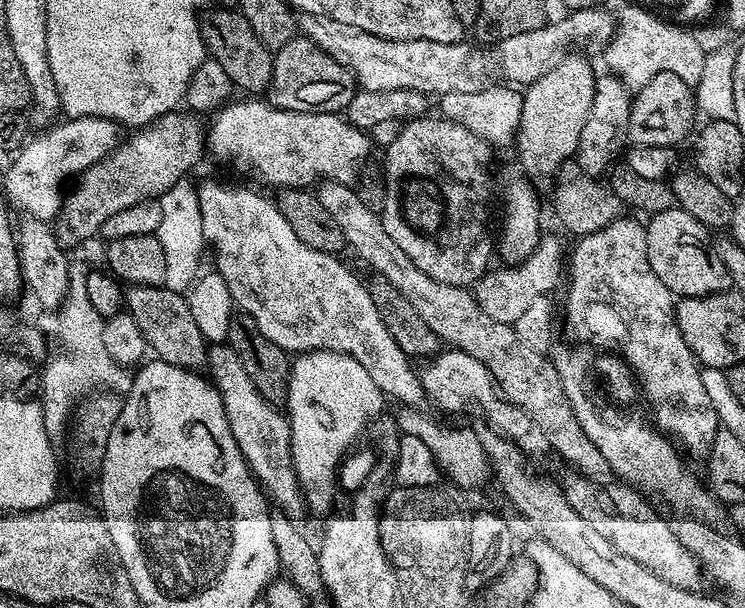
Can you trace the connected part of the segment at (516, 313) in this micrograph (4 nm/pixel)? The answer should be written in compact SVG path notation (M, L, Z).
M545 239L518 266L501 266L495 270L489 269L473 285L472 293L489 318L503 324L515 325L519 317L530 307L534 298L555 293L556 283L562 280L562 266L560 270L560 244L556 240Z

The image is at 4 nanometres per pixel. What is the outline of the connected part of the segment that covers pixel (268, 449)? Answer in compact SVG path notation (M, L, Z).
M212 346L208 349L207 371L210 379L220 391L222 406L226 410L226 422L230 422L230 434L234 434L234 442L238 442L238 450L248 463L248 471L260 485L265 497L273 505L276 504L281 513L289 518L297 518L306 512L304 495L300 492L300 483L296 478L292 461L292 439L288 430L287 415L268 400L258 394L254 382L246 375L238 354L227 346Z

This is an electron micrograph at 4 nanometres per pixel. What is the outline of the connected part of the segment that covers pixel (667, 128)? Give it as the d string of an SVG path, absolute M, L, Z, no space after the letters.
M671 72L658 74L632 96L628 140L636 146L672 148L679 140L687 138L696 118L698 109L694 88Z

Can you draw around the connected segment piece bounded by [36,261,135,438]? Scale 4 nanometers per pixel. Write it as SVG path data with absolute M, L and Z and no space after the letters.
M73 261L69 267L69 286L60 307L56 311L43 313L44 316L36 322L41 332L51 339L56 338L69 351L58 353L52 361L49 359L43 365L44 381L40 384L38 400L44 410L44 428L52 438L62 435L64 427L69 427L70 417L73 415L74 407L77 405L76 399L79 396L84 398L100 389L125 396L133 386L135 376L133 369L127 365L114 364L113 359L105 354L102 341L105 317L98 314L98 310L93 308L90 298L87 297L87 266Z

